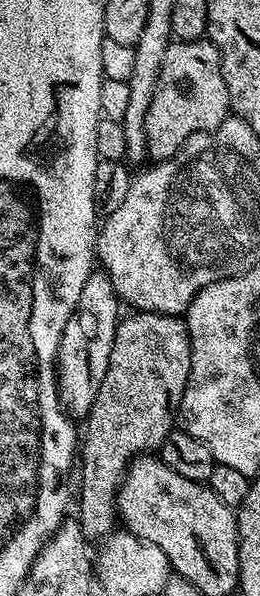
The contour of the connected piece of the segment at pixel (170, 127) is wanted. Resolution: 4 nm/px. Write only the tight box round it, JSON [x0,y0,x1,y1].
[146,40,231,162]

